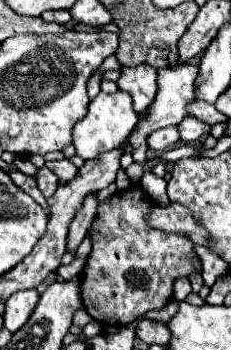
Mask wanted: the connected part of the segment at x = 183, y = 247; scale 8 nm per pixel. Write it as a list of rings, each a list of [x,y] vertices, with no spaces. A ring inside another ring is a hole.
[[[108,200],[108,202],[100,204],[90,232],[92,232],[94,244],[92,244],[92,252],[88,256],[84,274],[82,274],[82,302],[84,302],[86,312],[96,322],[110,324],[110,326],[126,326],[148,310],[164,308],[172,300],[174,280],[188,276],[192,272],[190,258],[194,256],[194,244],[182,234],[166,234],[166,232],[148,228],[144,210],[140,206],[136,206],[134,202],[114,200],[110,204],[110,200]]]

